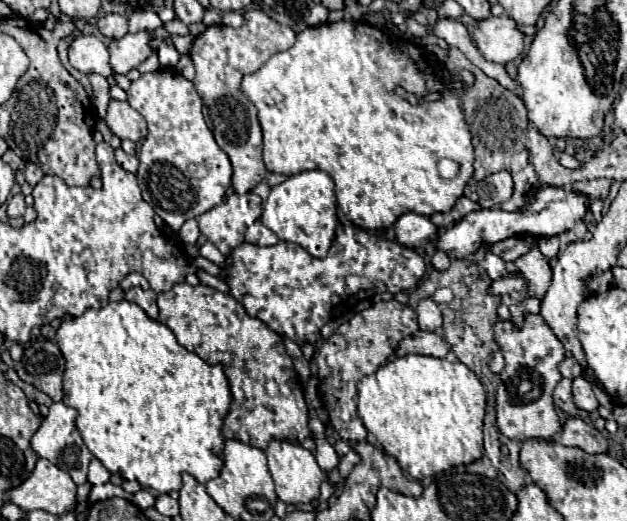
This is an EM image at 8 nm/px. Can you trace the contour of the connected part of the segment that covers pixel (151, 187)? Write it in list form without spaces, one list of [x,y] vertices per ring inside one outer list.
[[[158,69],[132,81],[128,103],[148,123],[148,135],[140,149],[140,169],[136,175],[142,197],[156,215],[174,231],[180,231],[186,219],[196,219],[224,201],[232,177],[230,159],[216,145],[204,121],[202,99],[192,81],[184,79],[176,69]]]

